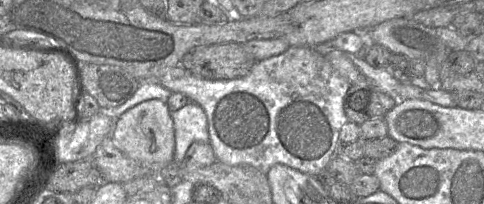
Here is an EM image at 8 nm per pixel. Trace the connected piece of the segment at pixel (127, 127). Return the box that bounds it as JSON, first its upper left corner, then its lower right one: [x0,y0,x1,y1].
[111,99,174,166]

